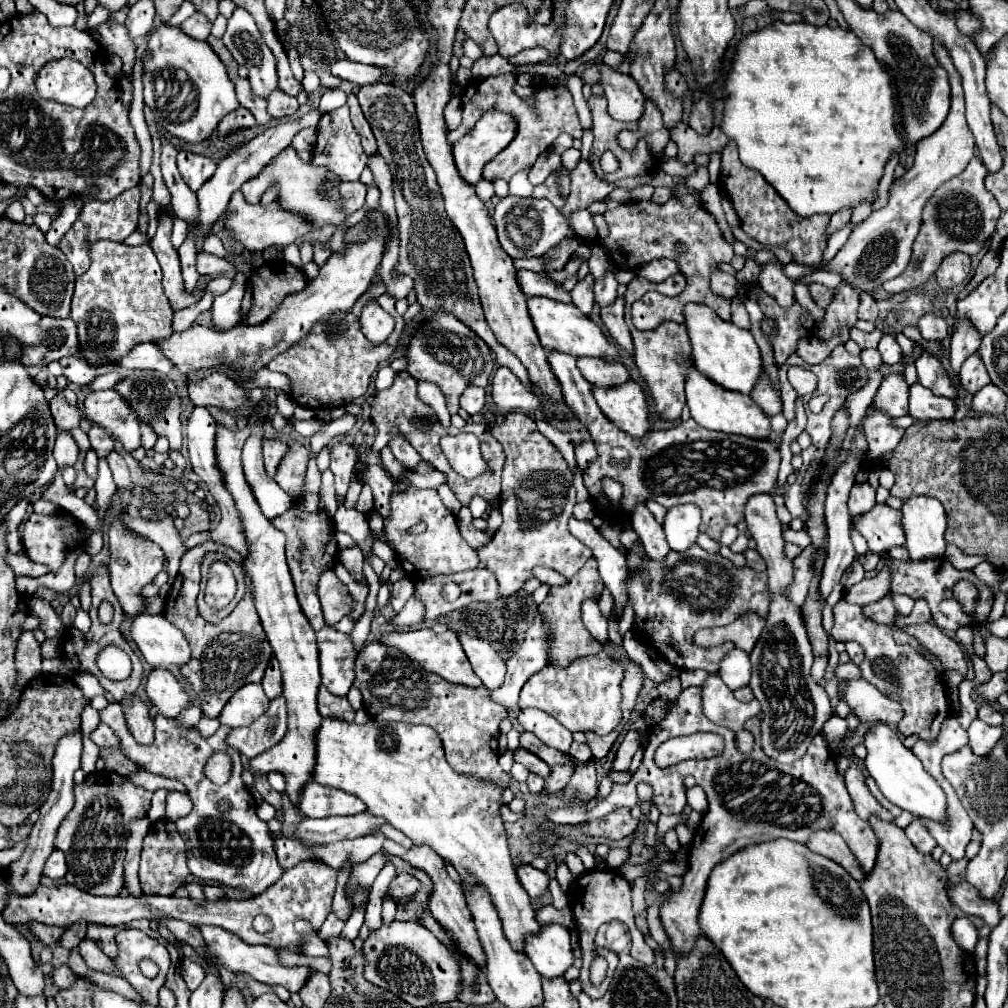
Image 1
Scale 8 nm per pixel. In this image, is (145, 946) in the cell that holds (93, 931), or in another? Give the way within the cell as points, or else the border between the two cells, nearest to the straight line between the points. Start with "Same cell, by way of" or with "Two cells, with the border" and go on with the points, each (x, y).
Two cells, with the border (114, 960), (118, 959), (118, 947), (115, 937), (123, 930), (123, 927)

